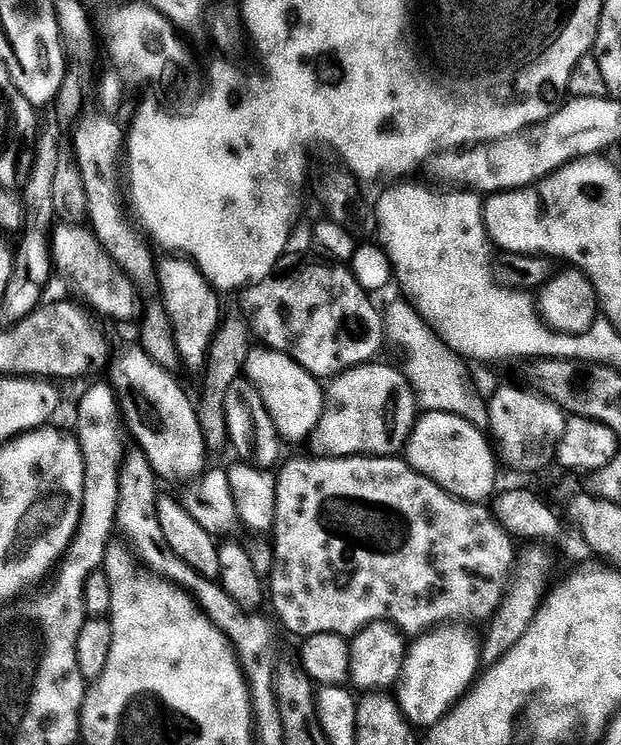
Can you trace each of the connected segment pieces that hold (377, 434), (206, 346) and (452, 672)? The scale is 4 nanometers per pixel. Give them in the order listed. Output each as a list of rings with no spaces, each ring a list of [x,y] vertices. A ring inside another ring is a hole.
[[[373,362],[363,364],[361,368],[354,368],[351,372],[344,373],[335,381],[336,389],[331,389],[330,404],[340,408],[337,412],[325,411],[322,421],[322,433],[324,432],[325,453],[333,457],[338,456],[387,456],[395,457],[405,451],[408,437],[412,435],[412,429],[418,419],[417,393],[412,388],[407,376],[398,367],[391,368],[388,364]]]
[[[182,258],[168,259],[172,260],[166,261],[164,265],[161,263],[158,268],[160,292],[164,295],[164,304],[168,310],[166,320],[171,327],[176,352],[182,364],[192,372],[200,372],[204,367],[209,367],[212,341],[222,323],[221,297],[191,261]]]
[[[475,647],[409,651],[404,661],[404,675],[398,685],[400,711],[408,717],[409,724],[417,729],[435,729],[473,687],[478,676],[477,664],[479,666],[480,660]]]

